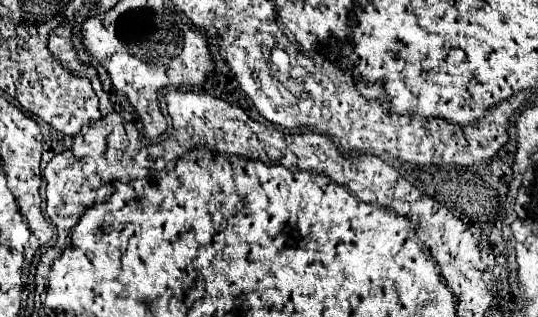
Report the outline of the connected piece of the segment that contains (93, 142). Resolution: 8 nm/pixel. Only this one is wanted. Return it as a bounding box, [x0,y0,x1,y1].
[71,112,123,160]

